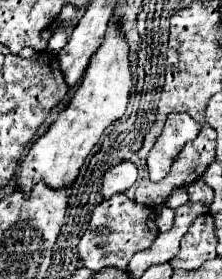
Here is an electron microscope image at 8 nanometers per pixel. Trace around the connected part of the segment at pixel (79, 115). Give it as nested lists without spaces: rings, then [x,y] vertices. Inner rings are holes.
[[[110,22],[106,40],[98,48],[98,52],[90,58],[84,80],[76,90],[74,98],[70,100],[68,108],[58,114],[56,122],[48,128],[48,132],[42,138],[38,138],[32,144],[30,152],[22,160],[20,172],[16,176],[18,190],[30,194],[30,190],[38,182],[46,182],[46,186],[54,190],[70,186],[78,178],[86,156],[96,146],[104,130],[114,120],[124,116],[130,98],[130,86],[132,86],[132,74],[128,62],[128,44],[120,32],[120,26]]]

